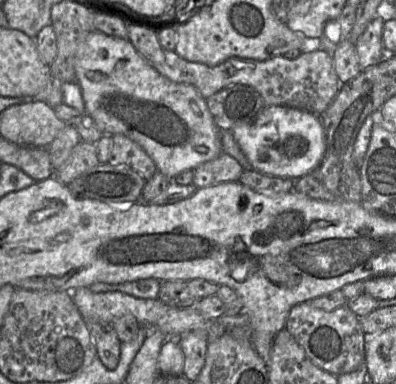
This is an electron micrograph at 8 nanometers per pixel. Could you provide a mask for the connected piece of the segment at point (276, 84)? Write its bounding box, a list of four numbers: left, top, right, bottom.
[152,49,341,116]

